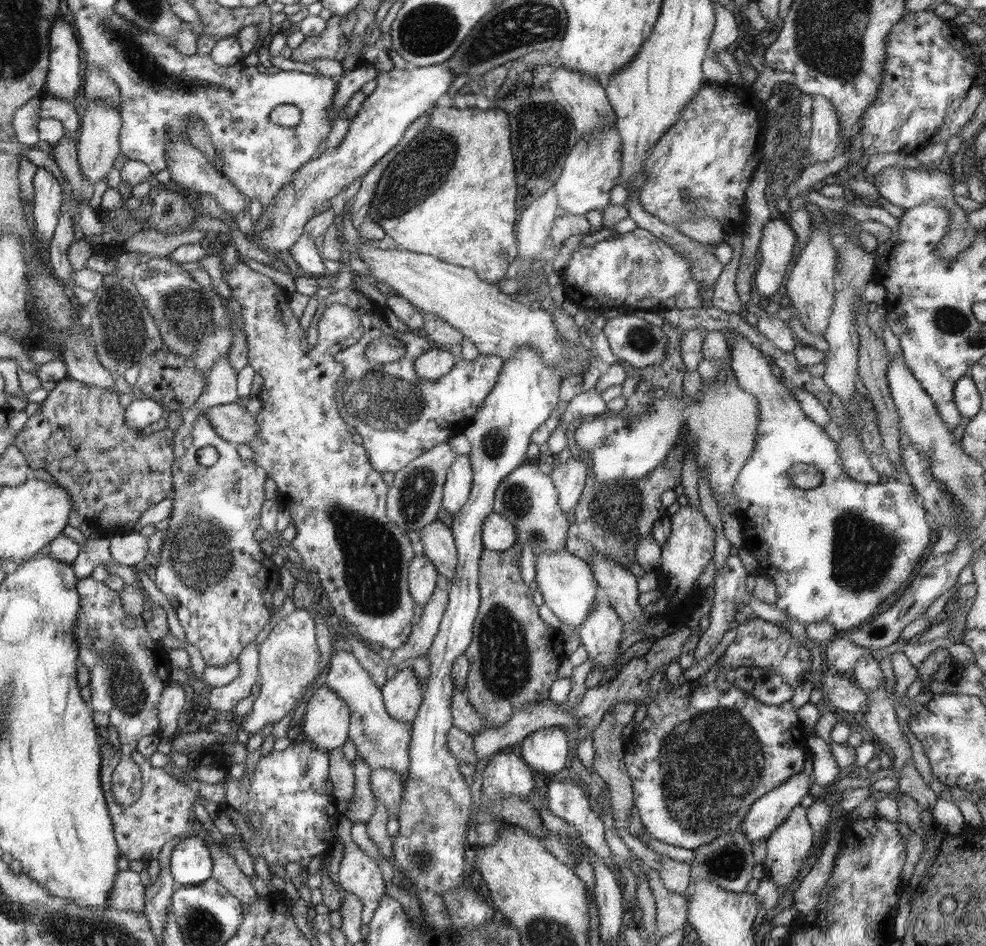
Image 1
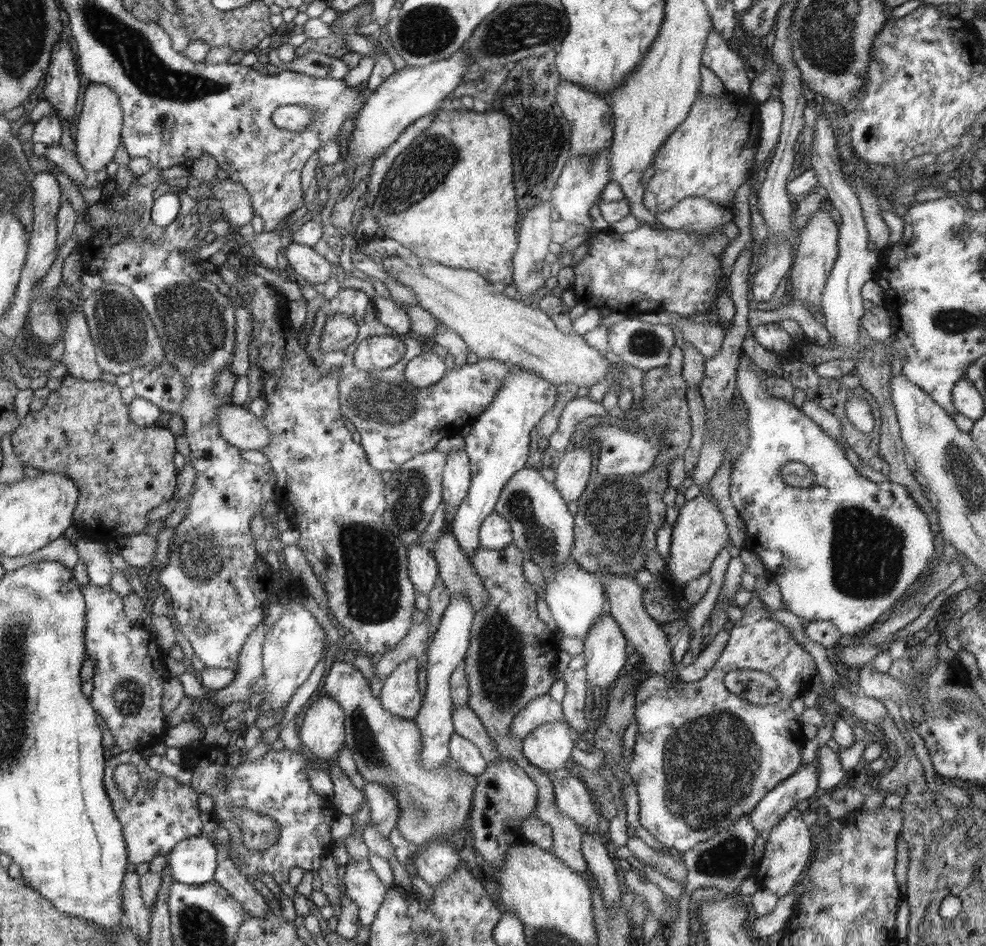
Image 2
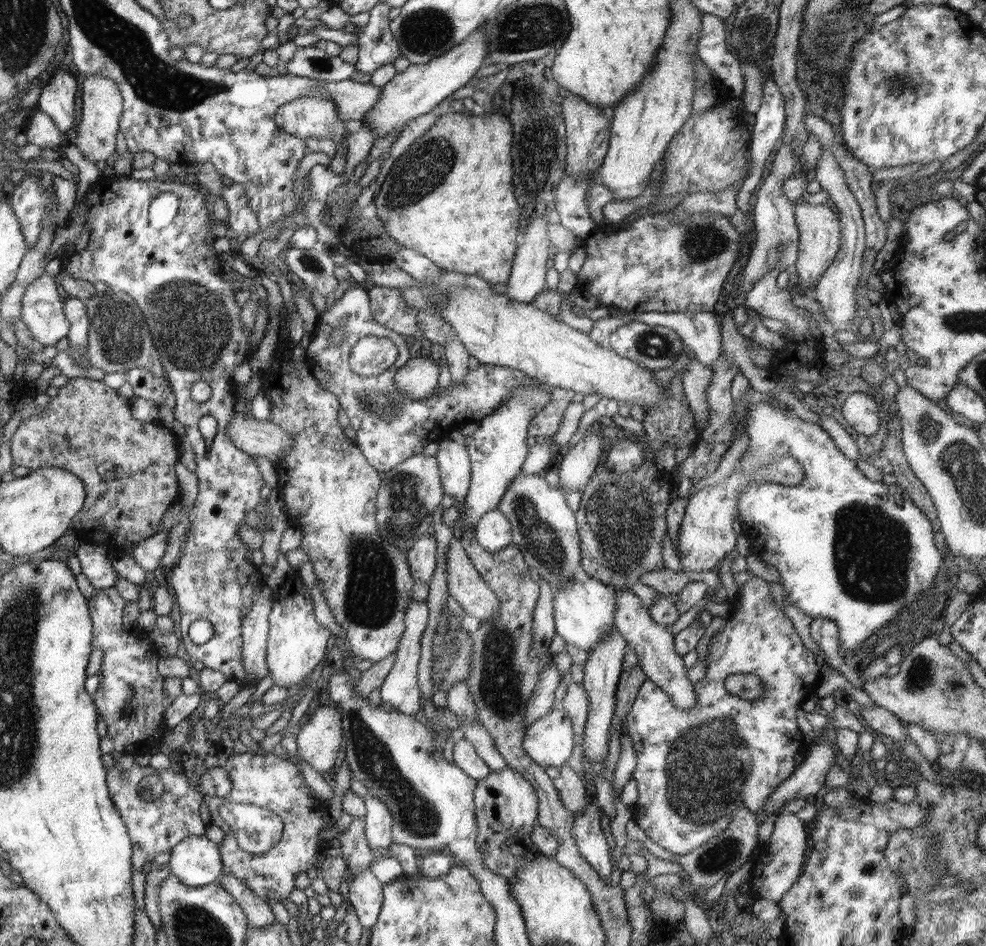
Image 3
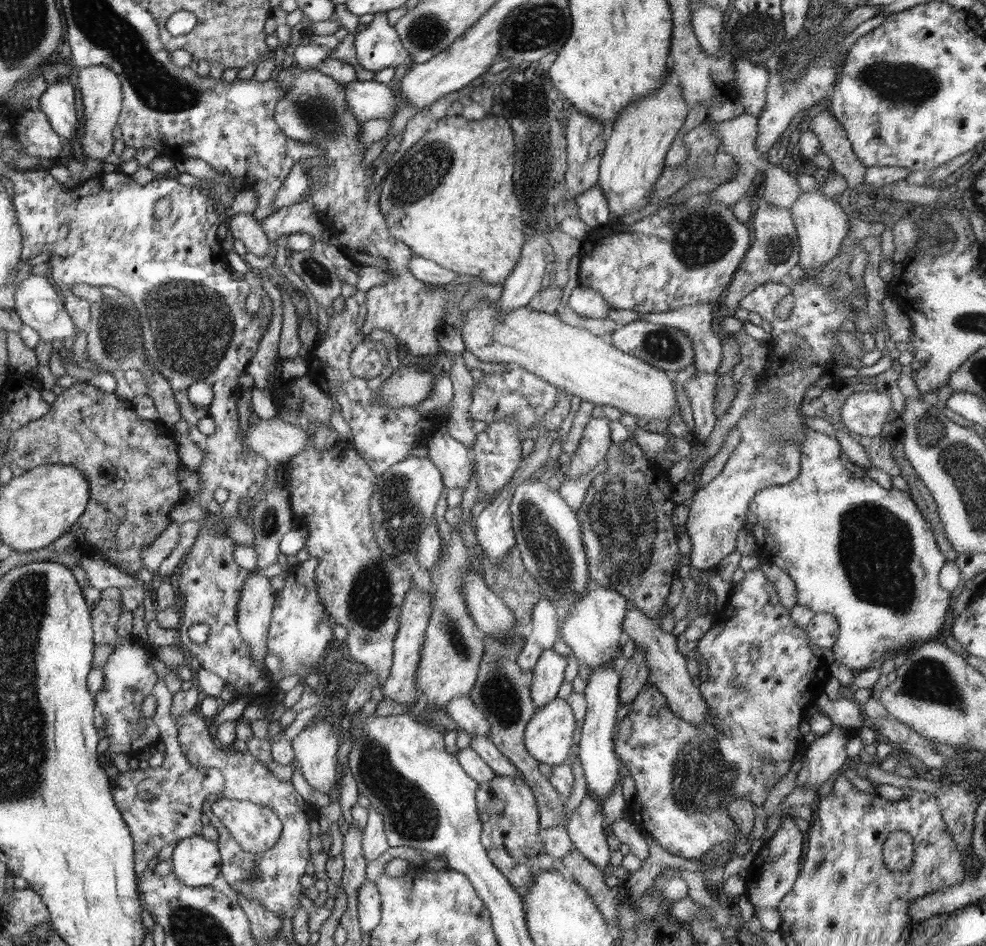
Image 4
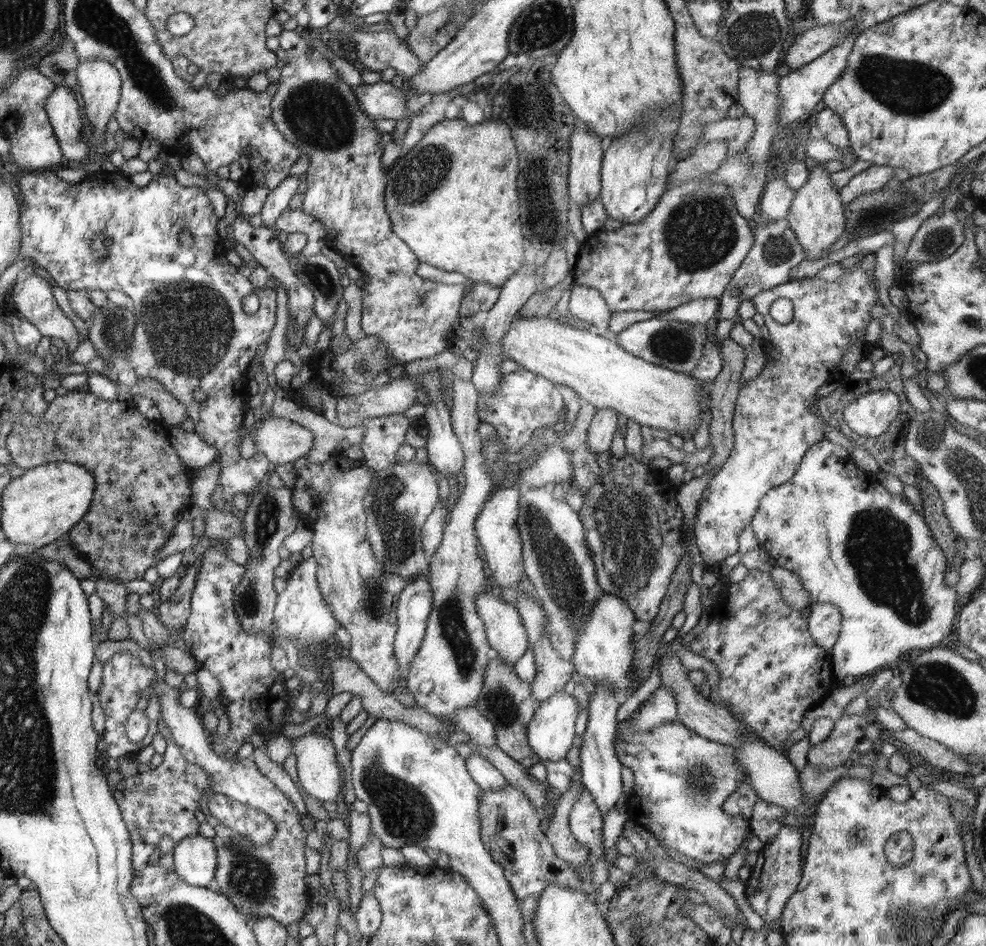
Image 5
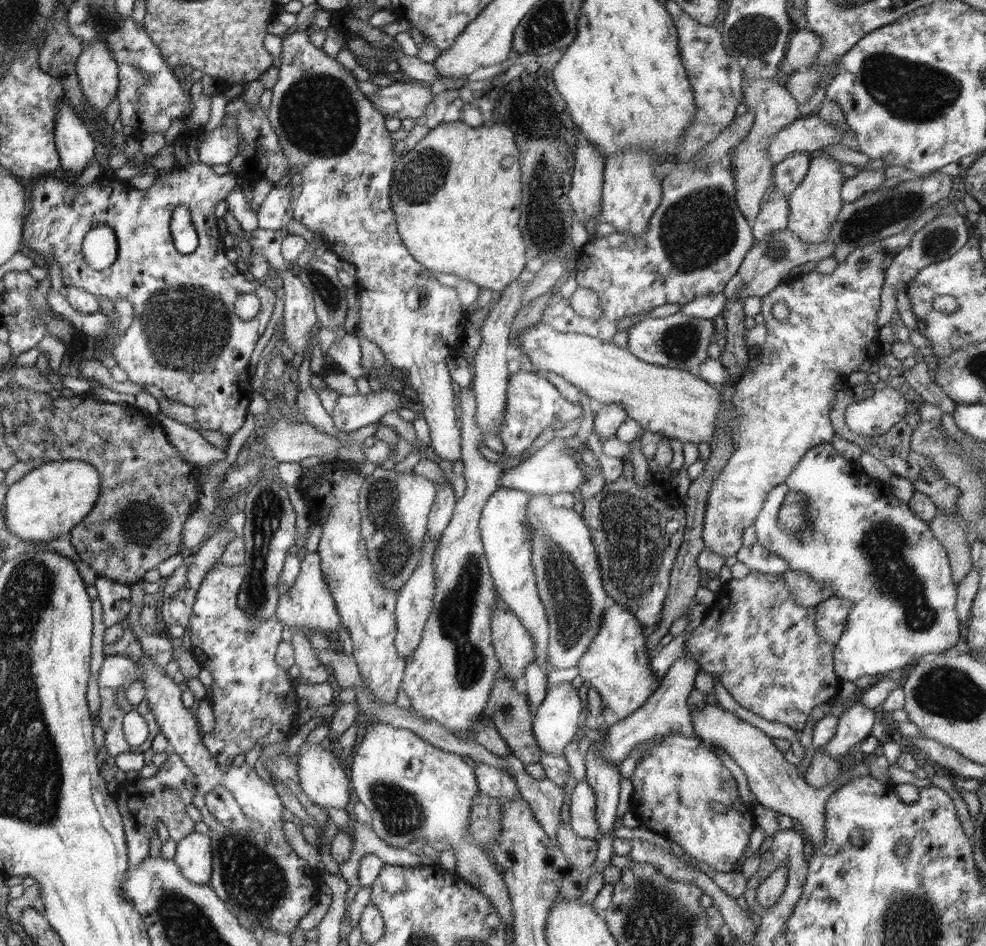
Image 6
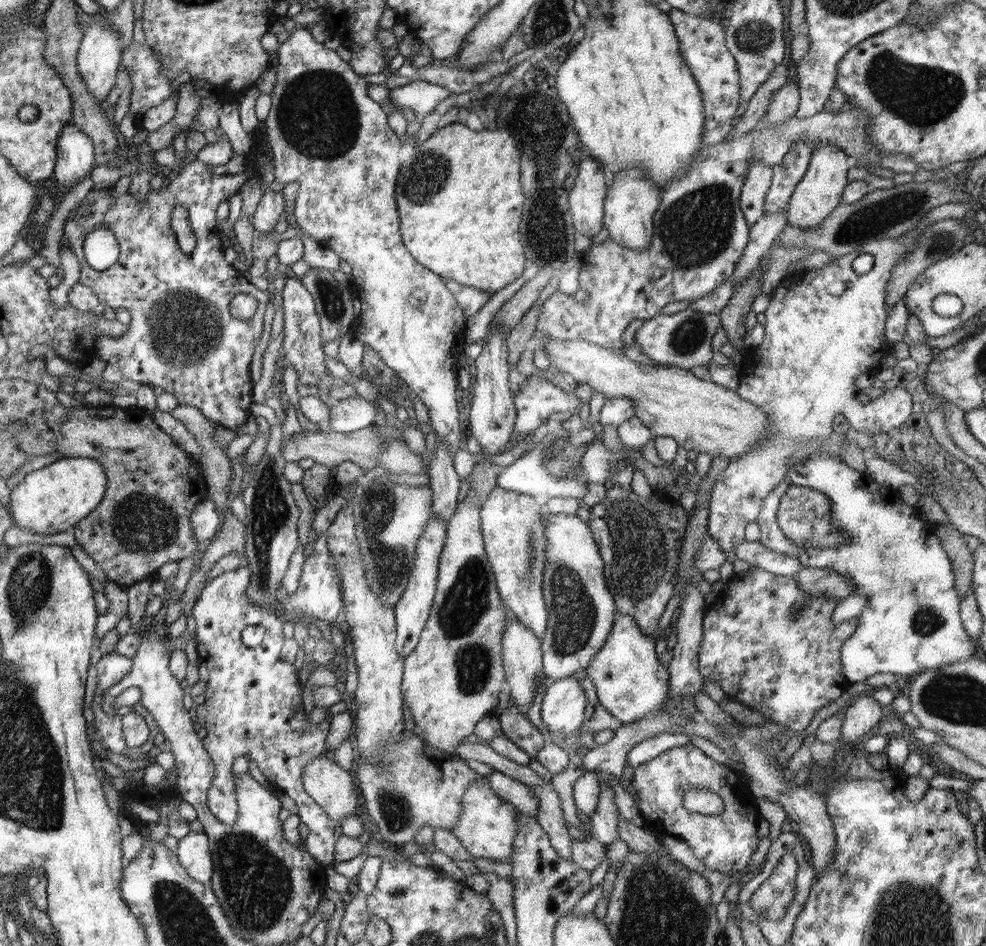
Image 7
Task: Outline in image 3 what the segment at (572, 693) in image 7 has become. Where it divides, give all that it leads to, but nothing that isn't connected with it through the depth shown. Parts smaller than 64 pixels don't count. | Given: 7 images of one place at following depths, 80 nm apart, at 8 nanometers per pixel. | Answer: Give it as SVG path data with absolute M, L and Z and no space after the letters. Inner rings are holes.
M558 702L552 712L526 727L523 749L536 764L545 768L568 764L576 746L570 719Z

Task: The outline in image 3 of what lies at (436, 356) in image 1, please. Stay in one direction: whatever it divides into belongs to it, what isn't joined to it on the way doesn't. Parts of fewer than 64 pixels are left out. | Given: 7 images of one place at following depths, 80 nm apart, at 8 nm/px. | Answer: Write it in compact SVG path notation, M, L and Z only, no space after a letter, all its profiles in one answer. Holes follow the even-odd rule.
M417 357L408 360L396 373L395 381L398 394L406 398L424 399L433 395L438 387L438 378L441 371L433 359Z

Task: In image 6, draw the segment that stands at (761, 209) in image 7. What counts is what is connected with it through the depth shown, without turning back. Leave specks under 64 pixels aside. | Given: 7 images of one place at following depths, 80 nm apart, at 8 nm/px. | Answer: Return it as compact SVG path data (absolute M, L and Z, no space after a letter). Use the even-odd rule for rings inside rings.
M743 78L743 102L748 109L754 113L754 122L748 134L742 142L739 142L731 154L731 168L735 178L735 201L736 206L741 210L742 216L752 222L758 216L759 210L764 202L764 194L768 192L772 184L772 166L768 152L773 134L782 130L785 126L792 124L792 121L800 118L799 104L796 99L788 92L783 82L777 79Z

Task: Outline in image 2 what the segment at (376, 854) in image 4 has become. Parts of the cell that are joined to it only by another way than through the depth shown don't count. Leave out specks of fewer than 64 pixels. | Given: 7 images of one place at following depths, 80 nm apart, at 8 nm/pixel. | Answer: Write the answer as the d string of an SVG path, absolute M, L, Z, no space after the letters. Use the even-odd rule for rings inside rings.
M365 781L363 793L370 808L370 825L377 826L379 832L388 840L400 817L400 808L394 793L390 793L388 785L374 781Z

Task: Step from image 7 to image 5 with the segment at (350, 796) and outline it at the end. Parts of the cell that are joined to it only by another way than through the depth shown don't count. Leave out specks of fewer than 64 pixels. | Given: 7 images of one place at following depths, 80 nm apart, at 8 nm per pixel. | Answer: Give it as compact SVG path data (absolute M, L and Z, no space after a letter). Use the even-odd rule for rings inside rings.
M311 731L292 741L294 756L297 758L298 778L304 788L304 792L321 803L338 802L338 798L342 798L340 797L340 790L342 790L342 786L345 786L345 784L344 778L340 776L342 772L338 768L338 760L336 760L332 738L324 736L323 733Z

